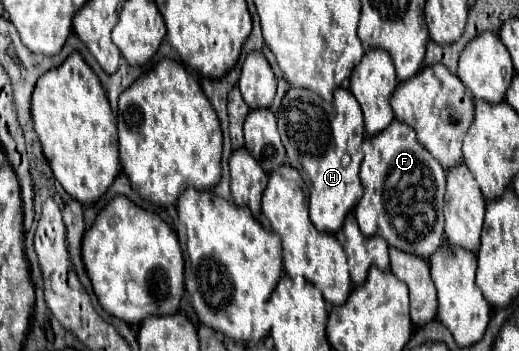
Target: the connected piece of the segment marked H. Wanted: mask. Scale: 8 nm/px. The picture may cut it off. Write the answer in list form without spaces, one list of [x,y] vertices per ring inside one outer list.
[[[290,88],[278,110],[278,128],[288,152],[288,164],[300,172],[308,188],[312,224],[320,232],[336,234],[340,224],[344,224],[344,216],[354,210],[362,196],[358,172],[363,158],[361,144],[365,129],[358,100],[346,88],[336,92],[334,102],[322,100],[312,90]]]

